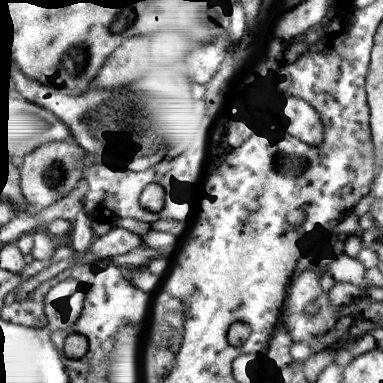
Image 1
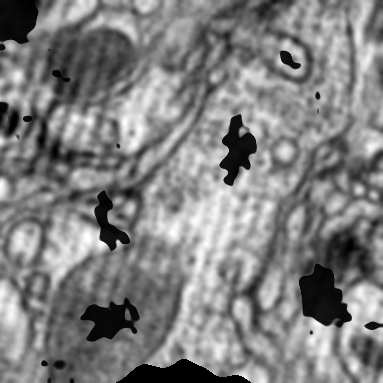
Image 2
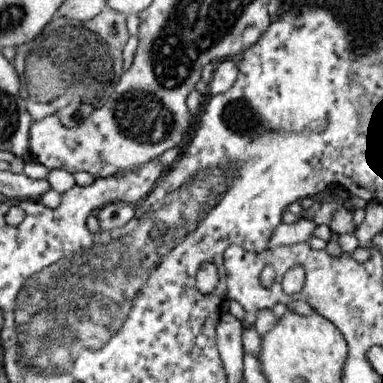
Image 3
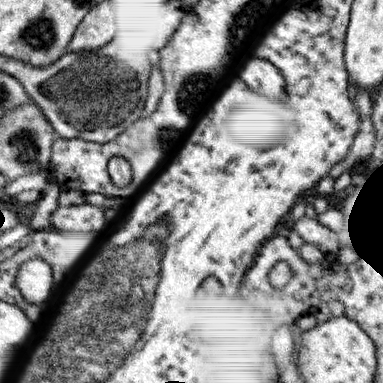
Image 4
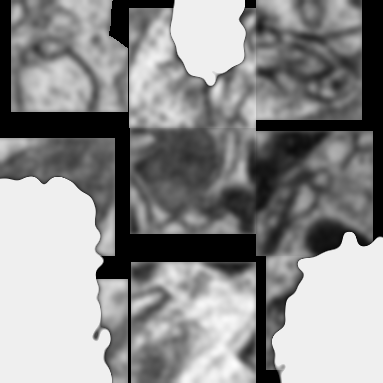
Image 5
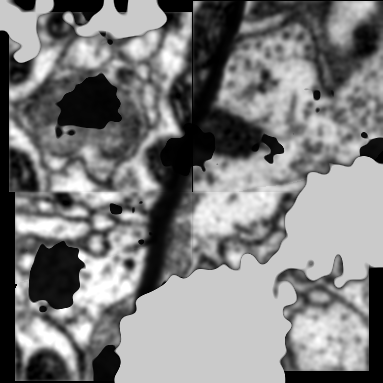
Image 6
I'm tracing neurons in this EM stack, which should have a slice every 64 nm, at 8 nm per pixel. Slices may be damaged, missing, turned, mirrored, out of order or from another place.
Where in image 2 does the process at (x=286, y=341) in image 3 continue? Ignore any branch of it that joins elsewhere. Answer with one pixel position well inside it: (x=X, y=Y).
(x=373, y=345)

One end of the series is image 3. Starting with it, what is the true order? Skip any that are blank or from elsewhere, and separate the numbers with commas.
3, 6, 5, 4, 1, 2

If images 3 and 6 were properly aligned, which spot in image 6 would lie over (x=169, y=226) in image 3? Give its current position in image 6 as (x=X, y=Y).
(x=189, y=232)

